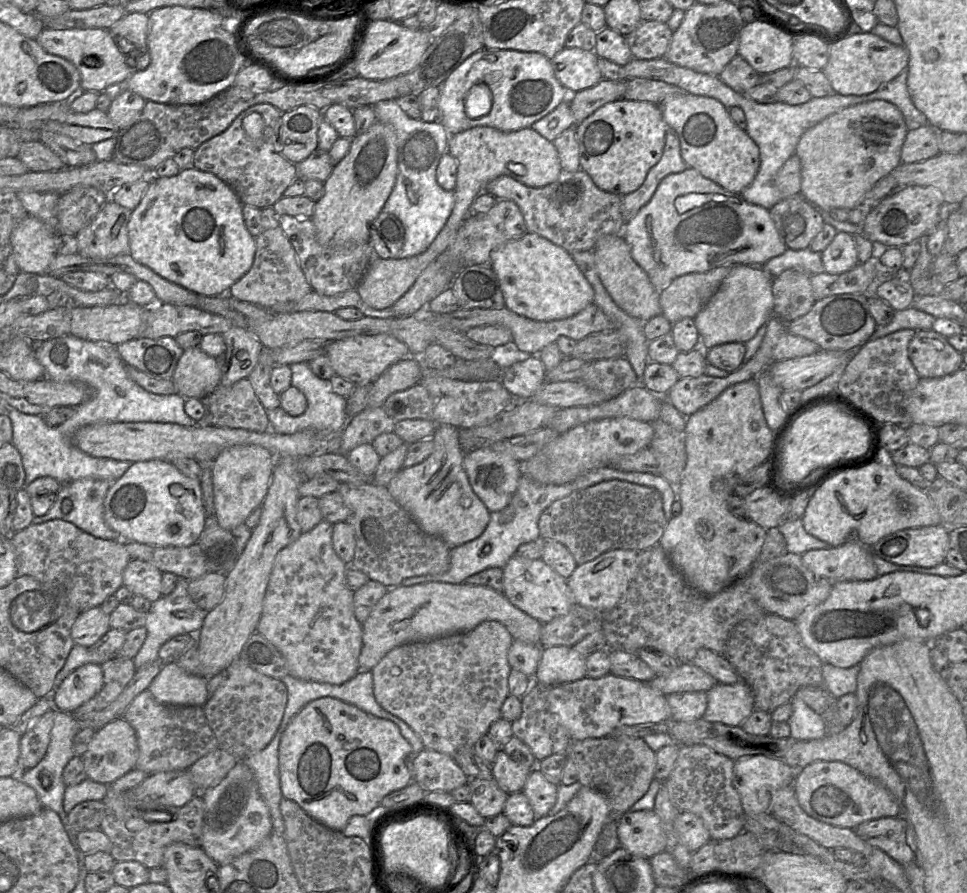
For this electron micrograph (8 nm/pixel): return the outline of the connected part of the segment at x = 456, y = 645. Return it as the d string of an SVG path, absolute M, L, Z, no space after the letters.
M488 620L483 621L474 629L467 632L456 633L431 640L410 642L395 647L372 669L374 697L384 710L406 722L419 735L425 748L454 757L456 752L461 748L473 748L475 743L483 735L488 733L491 724L502 717L501 707L510 694L508 689L508 677L512 668L508 662L508 650L513 641L514 639L511 634L502 623L495 620Z

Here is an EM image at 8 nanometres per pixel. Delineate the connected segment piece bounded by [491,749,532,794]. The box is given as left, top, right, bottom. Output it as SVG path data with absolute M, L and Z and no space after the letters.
M502 749L498 750L491 769L493 778L499 787L508 794L523 791L526 780L532 771L531 767L514 761Z

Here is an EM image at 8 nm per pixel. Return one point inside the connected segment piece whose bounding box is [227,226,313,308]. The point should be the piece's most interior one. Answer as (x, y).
(275, 276)

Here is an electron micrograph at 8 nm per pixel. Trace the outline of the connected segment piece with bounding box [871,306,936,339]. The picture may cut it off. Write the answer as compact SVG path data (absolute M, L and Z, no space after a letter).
M909 307L904 310L895 311L891 322L885 326L877 326L871 339L881 338L893 332L903 329L930 330L935 322L931 314Z

